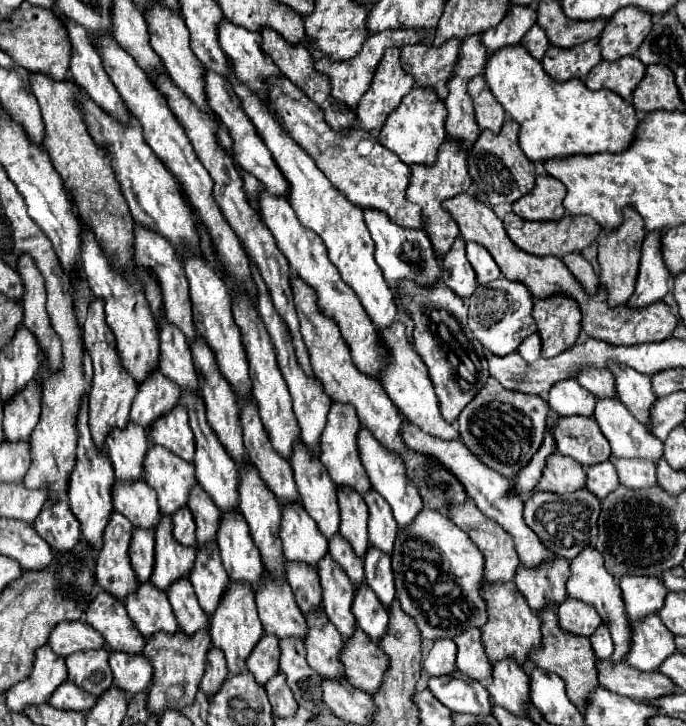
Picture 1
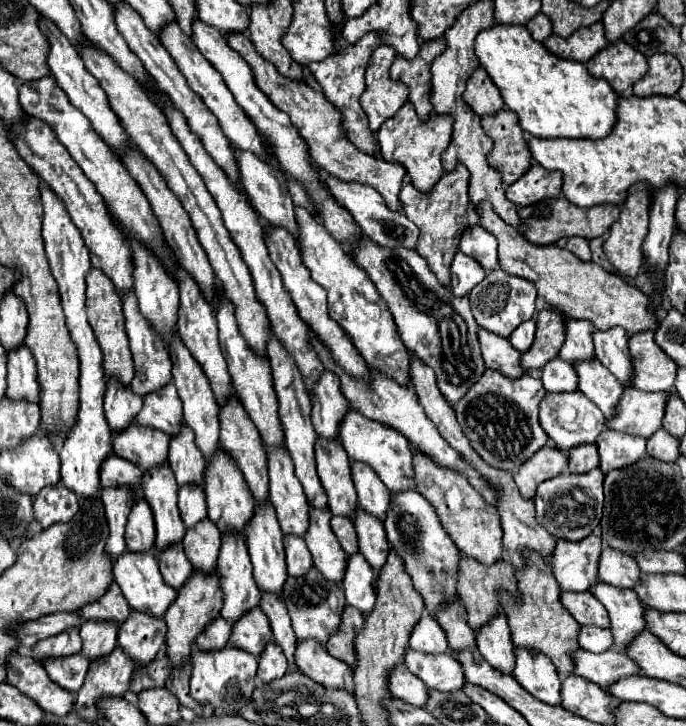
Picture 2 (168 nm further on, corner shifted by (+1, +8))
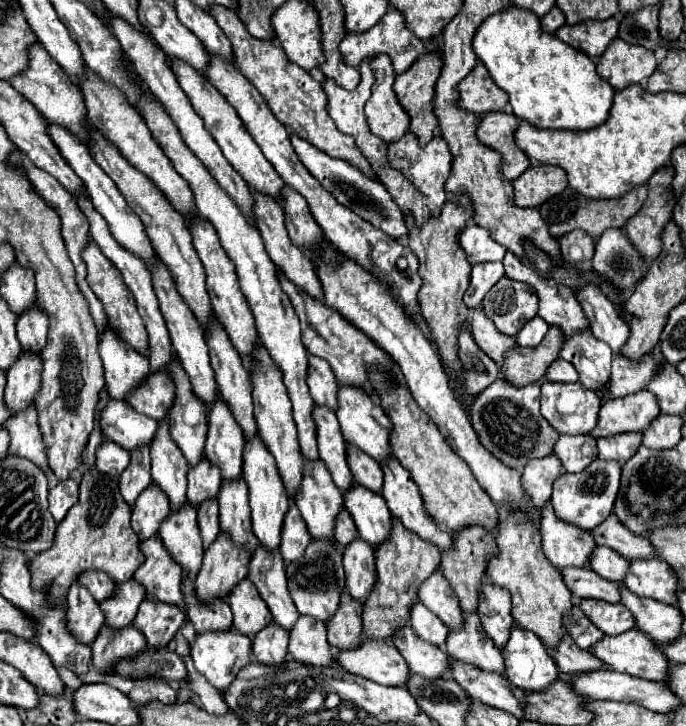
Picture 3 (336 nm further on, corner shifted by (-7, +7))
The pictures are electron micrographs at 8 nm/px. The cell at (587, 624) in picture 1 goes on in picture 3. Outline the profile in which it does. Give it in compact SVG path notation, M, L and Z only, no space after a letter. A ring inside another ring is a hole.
M585 598L585 600L579 600L579 608L603 634L617 636L617 634L623 634L623 632L635 628L633 614L621 604Z

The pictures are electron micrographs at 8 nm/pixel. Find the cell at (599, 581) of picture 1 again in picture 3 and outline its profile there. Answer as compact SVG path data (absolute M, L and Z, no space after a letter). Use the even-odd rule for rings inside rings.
M549 504L541 510L539 530L543 536L543 550L557 570L589 566L591 554L597 548L591 532L577 530L577 526L561 522L559 518L555 518Z

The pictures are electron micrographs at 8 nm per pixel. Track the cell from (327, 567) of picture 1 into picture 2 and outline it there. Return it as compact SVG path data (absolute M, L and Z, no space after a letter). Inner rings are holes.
M309 505L309 529L305 533L305 543L313 555L313 563L315 567L325 575L325 579L341 583L343 573L345 573L345 565L347 565L347 553L341 549L335 533L331 531L331 511L325 509L317 509L313 505Z

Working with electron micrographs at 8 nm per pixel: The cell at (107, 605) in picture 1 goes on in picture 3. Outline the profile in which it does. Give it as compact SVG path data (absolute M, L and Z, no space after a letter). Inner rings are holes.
M85 572L85 574L81 574L79 582L91 592L95 602L103 602L103 600L111 598L117 590L115 582L109 576L101 574L101 572Z

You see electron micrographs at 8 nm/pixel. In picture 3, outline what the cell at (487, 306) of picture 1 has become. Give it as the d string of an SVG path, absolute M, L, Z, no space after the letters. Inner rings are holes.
M503 276L483 298L481 306L495 328L507 336L515 336L533 316L537 316L537 292L527 282Z

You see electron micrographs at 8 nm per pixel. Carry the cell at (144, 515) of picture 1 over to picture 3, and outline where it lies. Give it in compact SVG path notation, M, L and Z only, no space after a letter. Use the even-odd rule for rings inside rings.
M105 440L105 446L97 450L97 470L111 478L119 478L129 464L131 454L127 450L121 450L121 446L113 446L113 442Z

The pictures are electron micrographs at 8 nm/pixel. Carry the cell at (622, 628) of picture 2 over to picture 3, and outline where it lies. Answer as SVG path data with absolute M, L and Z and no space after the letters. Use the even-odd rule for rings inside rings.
M591 568L585 570L563 570L563 580L571 594L579 598L597 598L611 604L621 604L623 582L611 582L595 574Z

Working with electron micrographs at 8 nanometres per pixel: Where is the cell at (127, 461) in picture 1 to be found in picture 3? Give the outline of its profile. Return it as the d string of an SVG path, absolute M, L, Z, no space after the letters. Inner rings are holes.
M111 328L105 330L105 338L99 342L99 354L105 368L105 384L113 400L127 400L151 374L145 356L139 356L129 344L121 342Z

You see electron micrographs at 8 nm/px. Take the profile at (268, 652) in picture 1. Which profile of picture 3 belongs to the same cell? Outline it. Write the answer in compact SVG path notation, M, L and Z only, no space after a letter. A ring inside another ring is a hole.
M249 578L241 580L237 584L237 590L229 594L229 606L233 610L233 628L245 636L255 636L263 628L267 628L273 618L269 614L269 608L257 594L257 588Z

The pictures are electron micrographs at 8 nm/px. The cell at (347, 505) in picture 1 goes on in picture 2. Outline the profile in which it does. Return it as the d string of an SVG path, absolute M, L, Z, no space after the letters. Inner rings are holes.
M319 437L315 445L315 461L331 513L353 517L357 511L357 491L351 481L351 461L341 441L337 437Z

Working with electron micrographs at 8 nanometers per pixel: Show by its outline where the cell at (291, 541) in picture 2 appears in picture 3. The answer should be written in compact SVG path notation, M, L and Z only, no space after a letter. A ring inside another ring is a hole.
M291 506L285 514L283 522L283 534L281 534L281 554L285 562L297 562L303 558L307 546L311 544L311 536L307 532L307 526L301 518L301 512L297 506Z

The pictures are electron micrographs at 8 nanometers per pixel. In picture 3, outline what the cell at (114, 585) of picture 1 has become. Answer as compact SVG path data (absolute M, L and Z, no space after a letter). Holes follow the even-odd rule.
M149 448L145 450L133 450L131 454L133 462L129 464L129 470L125 470L125 474L121 474L119 478L119 492L125 498L125 502L129 506L135 504L137 496L149 488L151 480L151 470L149 470Z

